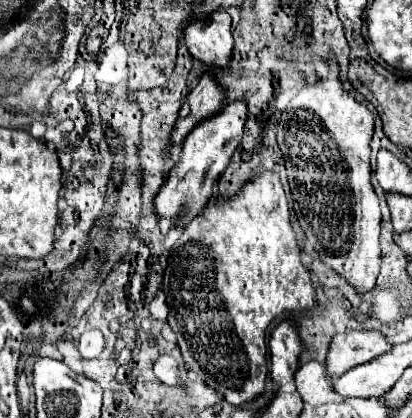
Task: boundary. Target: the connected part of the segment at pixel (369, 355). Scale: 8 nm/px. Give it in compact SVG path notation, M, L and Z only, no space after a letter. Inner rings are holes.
M376 330L346 332L332 338L326 356L326 374L342 376L350 368L370 362L372 358L390 350L386 338Z

